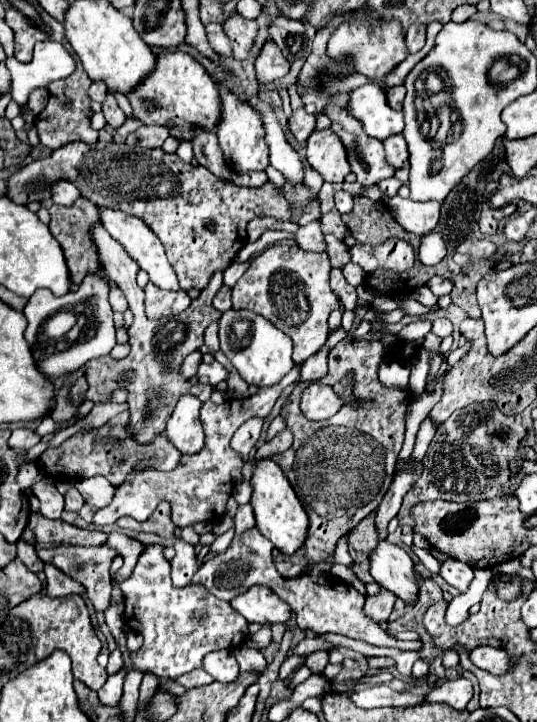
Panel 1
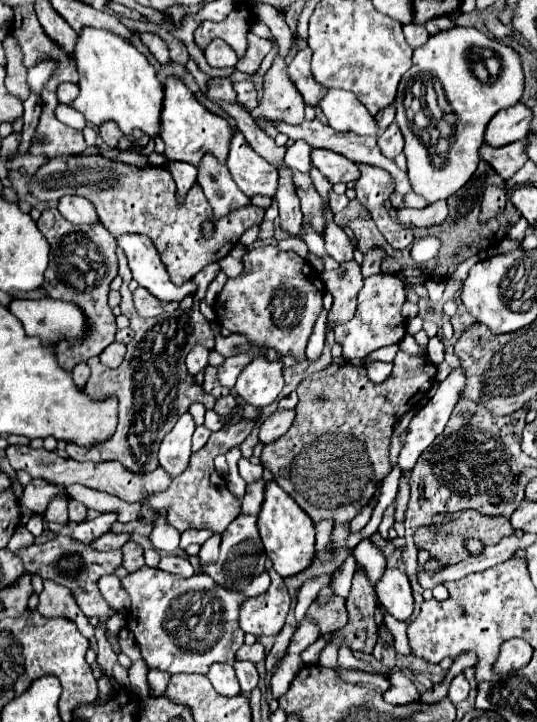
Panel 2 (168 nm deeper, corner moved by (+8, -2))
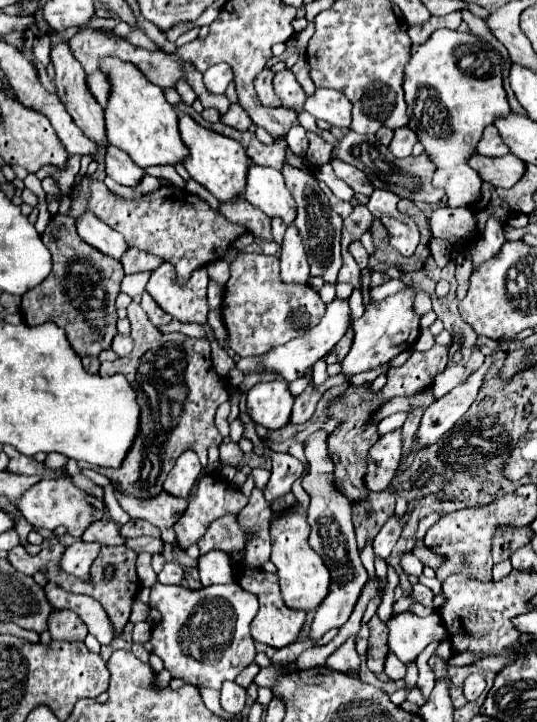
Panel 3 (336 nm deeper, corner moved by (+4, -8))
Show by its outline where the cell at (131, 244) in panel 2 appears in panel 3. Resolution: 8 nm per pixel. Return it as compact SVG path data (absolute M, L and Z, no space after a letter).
M166 263L150 271L146 291L174 319L182 323L206 323L206 317L208 317L206 285L208 281L210 277L206 269L202 269L202 271L196 271L196 277L192 277L184 289L180 289L172 277L172 265Z

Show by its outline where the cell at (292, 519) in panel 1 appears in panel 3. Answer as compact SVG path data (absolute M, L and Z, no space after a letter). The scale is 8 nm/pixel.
M294 509L280 511L270 521L270 537L272 537L272 557L270 561L278 567L280 577L280 591L284 597L284 603L294 609L316 609L320 601L328 593L330 585L330 573L320 559L308 545L308 533L310 525L306 521L306 515L296 513Z

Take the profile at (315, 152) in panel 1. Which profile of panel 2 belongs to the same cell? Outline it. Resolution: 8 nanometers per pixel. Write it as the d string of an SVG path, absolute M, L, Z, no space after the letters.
M312 149L310 157L312 157L312 163L330 179L330 183L350 183L360 177L358 167L350 159L344 159L334 151Z

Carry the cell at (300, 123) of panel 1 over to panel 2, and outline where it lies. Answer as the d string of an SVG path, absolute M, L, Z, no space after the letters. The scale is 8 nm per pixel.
M276 57L270 71L264 75L264 95L258 103L258 111L268 121L302 123L304 99L286 73L286 61Z

